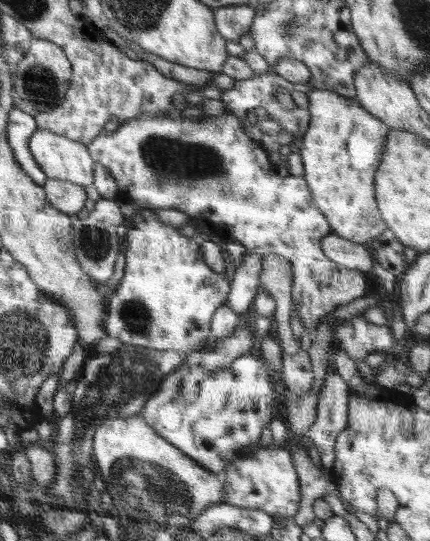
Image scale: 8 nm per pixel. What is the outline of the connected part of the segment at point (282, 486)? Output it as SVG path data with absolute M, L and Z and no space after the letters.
M256 447L226 465L226 470L218 474L224 482L222 503L242 508L260 508L266 514L280 514L292 518L300 509L300 484L293 465L290 450L286 448Z

